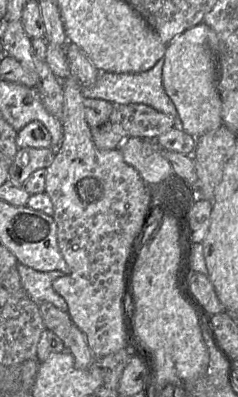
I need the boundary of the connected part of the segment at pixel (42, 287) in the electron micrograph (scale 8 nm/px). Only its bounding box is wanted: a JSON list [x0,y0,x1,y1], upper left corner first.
[17,263,68,312]

